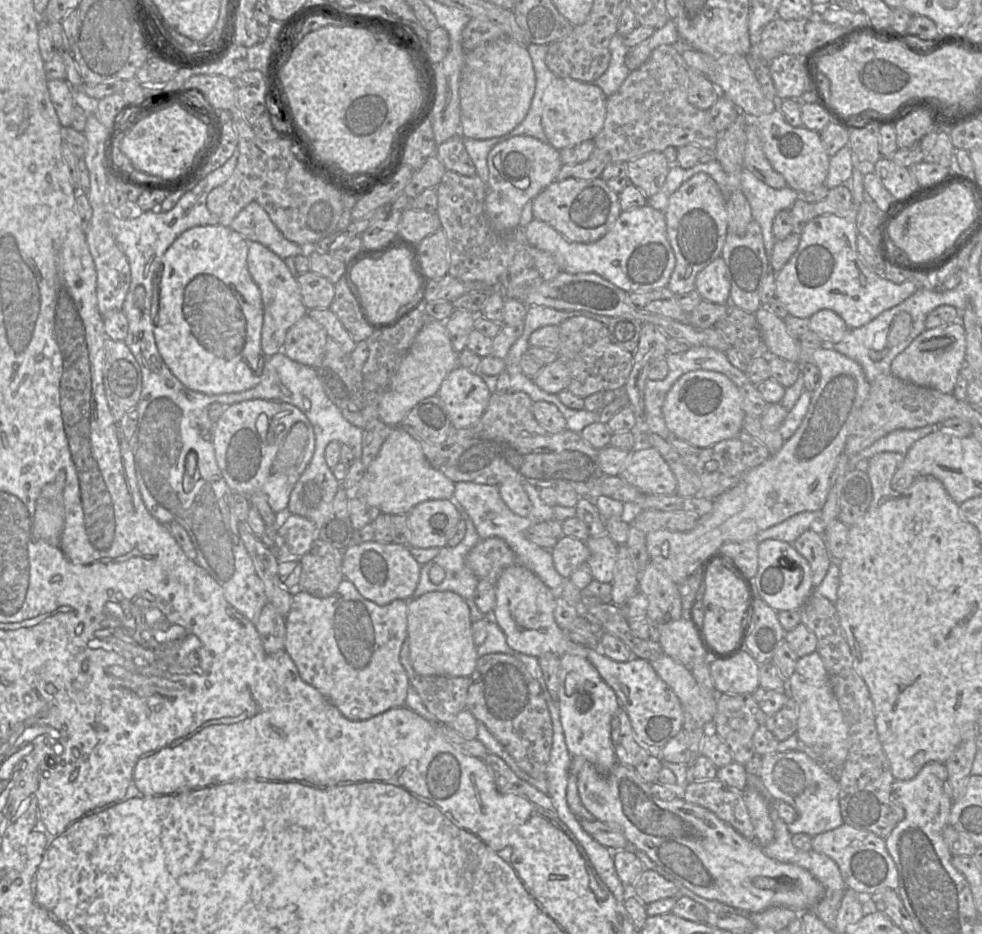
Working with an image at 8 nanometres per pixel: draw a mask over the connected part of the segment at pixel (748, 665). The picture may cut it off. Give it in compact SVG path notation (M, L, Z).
M746 649L728 660L710 660L710 675L716 691L752 694L760 686L759 665Z

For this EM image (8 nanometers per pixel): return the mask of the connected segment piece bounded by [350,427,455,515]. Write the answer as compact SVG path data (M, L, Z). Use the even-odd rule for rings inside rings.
M394 427L350 495L353 494L377 512L407 515L423 501L452 499L454 491L455 483L430 465L419 442L402 428Z

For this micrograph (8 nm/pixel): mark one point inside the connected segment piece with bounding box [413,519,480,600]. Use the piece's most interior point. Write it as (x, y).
(459, 579)

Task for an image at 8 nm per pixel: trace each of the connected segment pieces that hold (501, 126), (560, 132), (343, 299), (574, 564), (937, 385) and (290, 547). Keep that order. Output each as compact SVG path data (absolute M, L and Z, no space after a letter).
M509 37L485 42L467 52L459 85L459 135L490 139L511 132L529 111L535 83L535 71L527 48Z
M558 78L543 97L541 124L547 140L557 150L592 140L602 129L606 117L607 96L594 83Z
M346 276L337 281L334 287L335 296L330 309L337 315L356 343L365 341L375 329L365 315L359 299L348 286Z
M564 535L551 549L551 554L557 572L569 578L581 564L587 562L590 550L585 541Z
M959 322L926 329L891 363L891 374L919 386L953 394L966 355L965 330Z
M286 514L281 519L271 550L279 562L283 559L299 561L317 539L319 528L316 524L298 515Z

